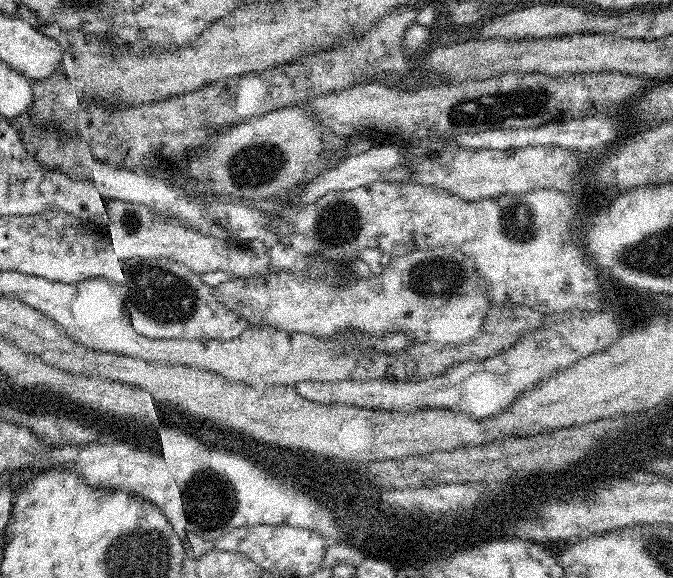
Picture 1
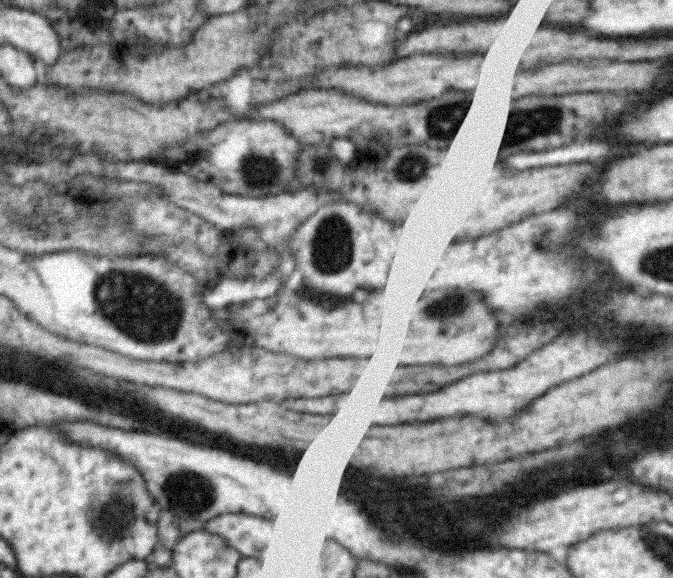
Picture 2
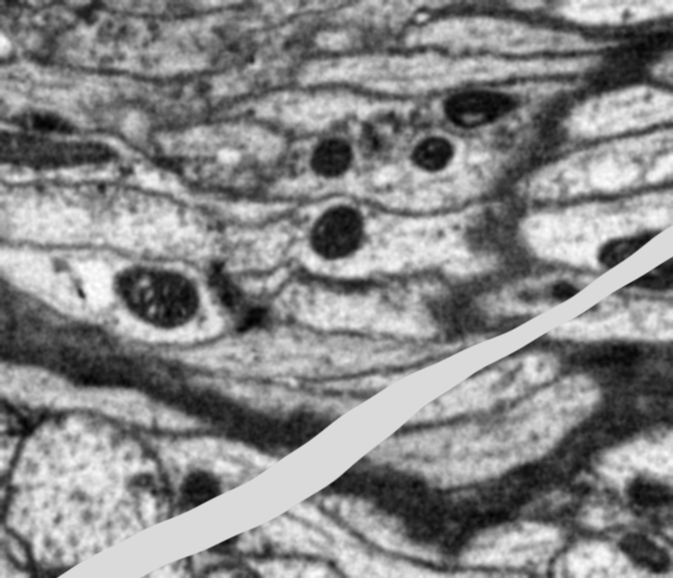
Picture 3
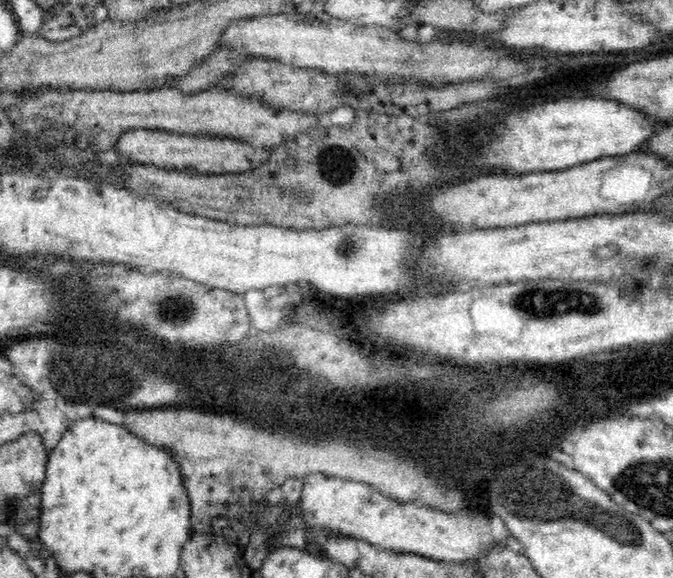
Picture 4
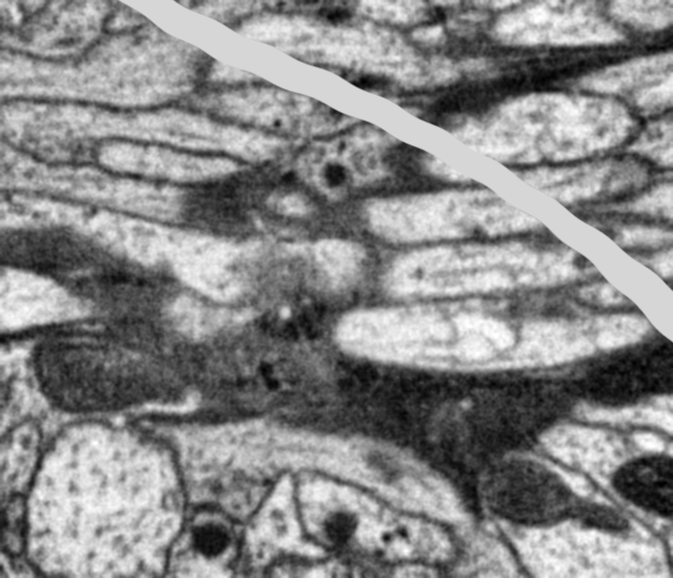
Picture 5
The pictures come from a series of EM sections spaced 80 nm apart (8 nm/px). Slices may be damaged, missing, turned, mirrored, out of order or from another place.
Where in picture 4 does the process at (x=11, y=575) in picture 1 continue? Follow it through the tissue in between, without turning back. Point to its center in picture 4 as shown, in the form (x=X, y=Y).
(x=115, y=507)

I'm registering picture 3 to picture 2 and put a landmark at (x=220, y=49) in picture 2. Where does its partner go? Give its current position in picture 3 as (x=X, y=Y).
(x=233, y=39)

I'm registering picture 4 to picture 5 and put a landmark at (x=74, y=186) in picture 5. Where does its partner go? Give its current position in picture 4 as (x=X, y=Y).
(x=87, y=173)

